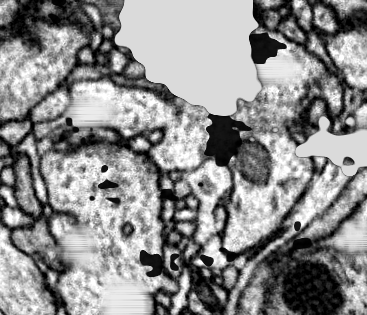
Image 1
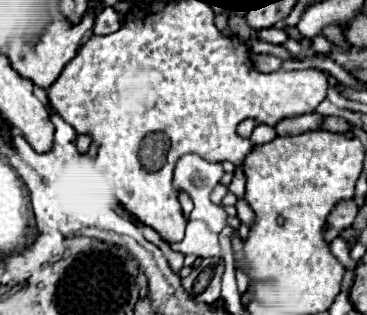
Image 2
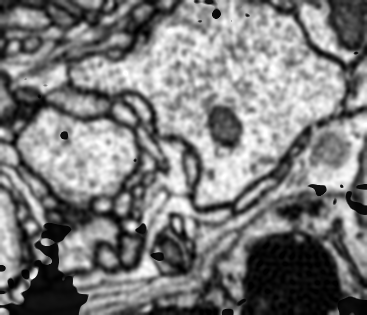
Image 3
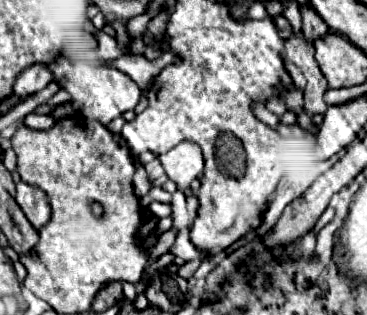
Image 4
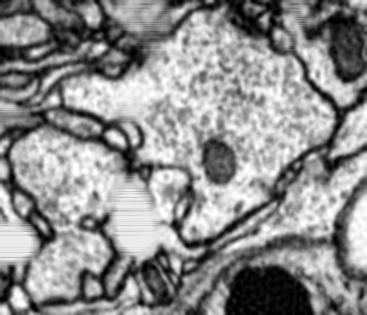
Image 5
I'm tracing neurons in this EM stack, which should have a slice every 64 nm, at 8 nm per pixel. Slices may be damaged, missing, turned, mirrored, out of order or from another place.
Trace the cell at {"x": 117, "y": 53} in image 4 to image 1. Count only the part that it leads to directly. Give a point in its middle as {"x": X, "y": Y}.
{"x": 118, "y": 62}

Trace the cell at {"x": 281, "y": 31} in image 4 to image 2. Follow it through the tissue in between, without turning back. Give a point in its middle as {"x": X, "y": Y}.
{"x": 107, "y": 21}

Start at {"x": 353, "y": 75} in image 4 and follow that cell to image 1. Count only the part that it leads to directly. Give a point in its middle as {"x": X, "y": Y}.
{"x": 364, "y": 62}

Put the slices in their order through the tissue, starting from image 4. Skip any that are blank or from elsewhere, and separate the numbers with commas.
4, 1, 2, 5, 3

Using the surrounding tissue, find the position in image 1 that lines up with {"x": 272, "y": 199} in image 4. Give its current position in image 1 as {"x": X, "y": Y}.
{"x": 301, "y": 209}

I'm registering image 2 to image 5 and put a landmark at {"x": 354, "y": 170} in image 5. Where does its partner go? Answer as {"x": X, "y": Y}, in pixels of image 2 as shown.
{"x": 17, "y": 139}

